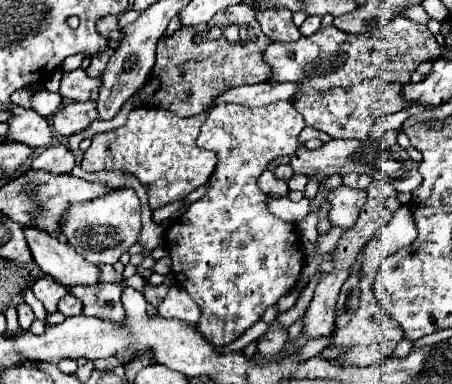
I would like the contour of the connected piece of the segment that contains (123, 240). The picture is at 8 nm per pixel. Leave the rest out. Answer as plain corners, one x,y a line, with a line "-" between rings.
117,189
113,191
111,195
105,195
105,197
99,197
99,199
93,199
93,201
87,201
87,203
81,203
81,205
75,205
71,207
71,211
67,213
67,221
63,223
61,231
67,235
67,241
77,247
77,251
91,263
117,263
119,257
123,253
129,251
129,247
133,243
137,243
139,235
141,235
141,205
139,205
139,197
133,189

